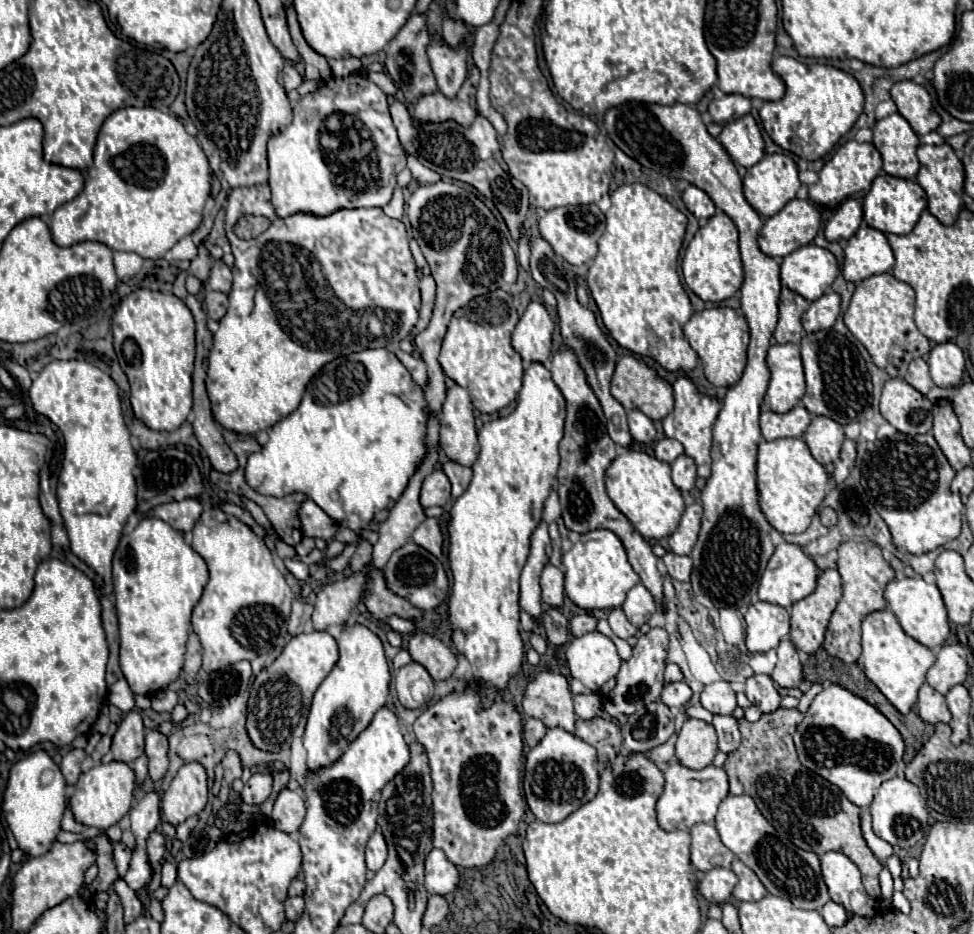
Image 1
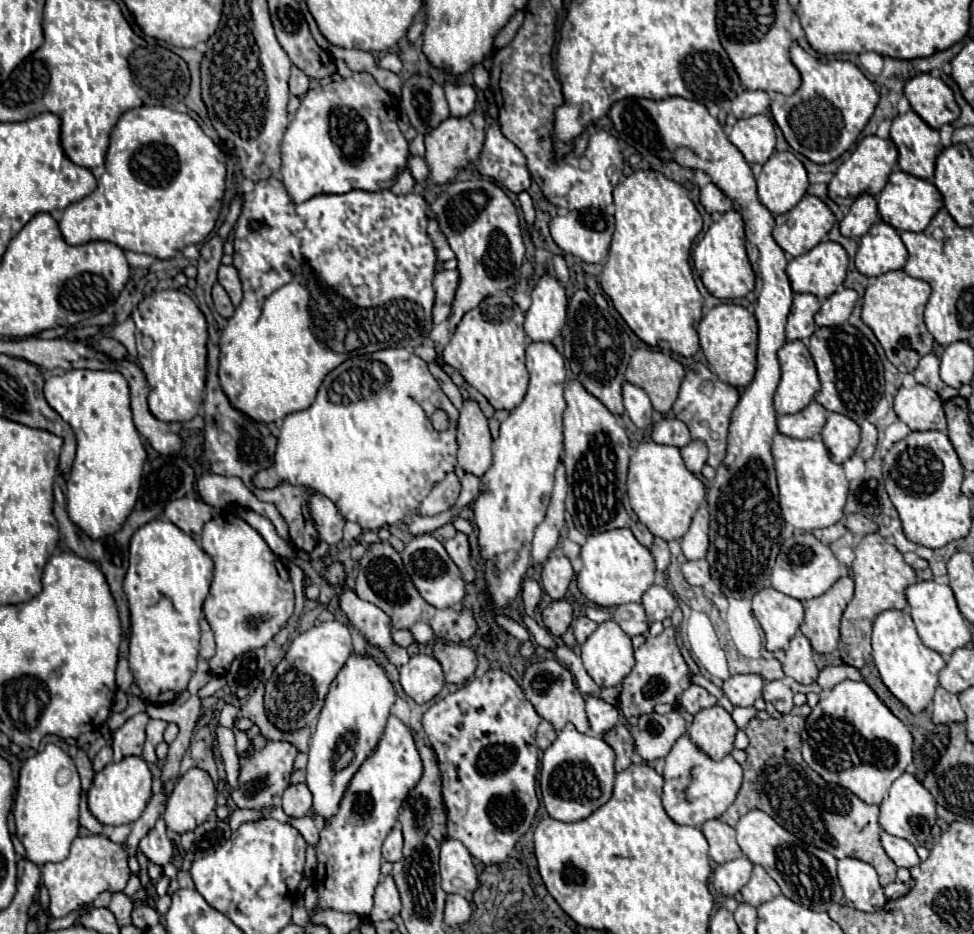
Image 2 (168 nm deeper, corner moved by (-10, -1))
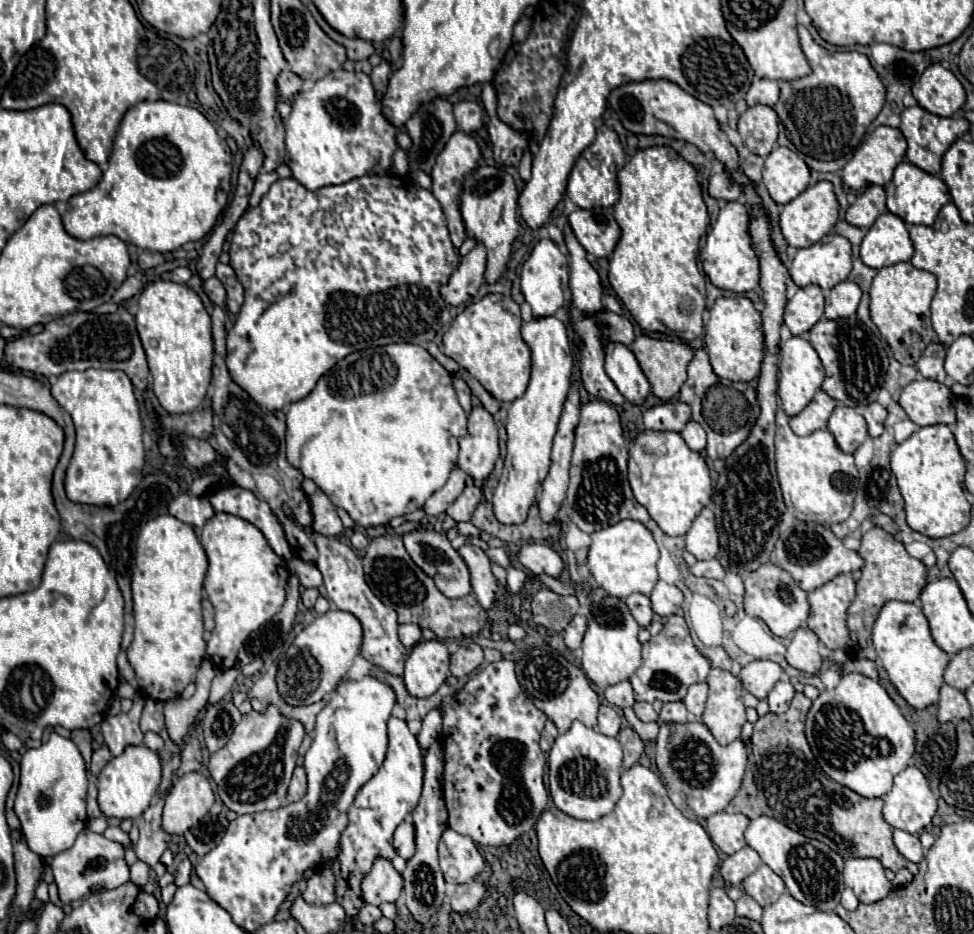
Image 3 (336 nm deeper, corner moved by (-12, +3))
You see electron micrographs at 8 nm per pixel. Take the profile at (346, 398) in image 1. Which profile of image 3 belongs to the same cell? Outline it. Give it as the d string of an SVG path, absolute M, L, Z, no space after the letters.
M390 344L390 346L366 348L366 350L348 354L344 360L340 360L334 368L330 368L318 380L316 388L306 398L290 404L290 408L286 410L286 426L288 426L286 456L290 464L300 468L306 478L314 480L316 486L330 498L334 506L344 508L358 528L372 528L372 526L384 526L396 516L404 516L422 508L424 502L446 484L446 478L458 458L458 438L466 436L466 412L458 404L456 390L452 386L452 374L436 358L432 358L428 350L414 344Z

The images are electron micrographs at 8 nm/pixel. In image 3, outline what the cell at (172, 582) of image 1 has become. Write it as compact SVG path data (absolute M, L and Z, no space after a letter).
M164 514L146 522L136 544L136 566L140 572L132 574L134 596L134 640L128 648L128 662L134 668L140 692L152 700L178 698L182 690L196 680L198 666L206 656L204 624L202 624L202 582L208 568L208 558L192 526L186 526L178 518Z

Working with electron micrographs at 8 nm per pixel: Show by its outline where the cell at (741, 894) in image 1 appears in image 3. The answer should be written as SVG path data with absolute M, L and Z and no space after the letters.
M762 864L754 874L750 874L742 882L742 888L760 906L768 906L768 904L776 902L786 892L786 886L784 886L782 878L778 874L774 874L766 864Z

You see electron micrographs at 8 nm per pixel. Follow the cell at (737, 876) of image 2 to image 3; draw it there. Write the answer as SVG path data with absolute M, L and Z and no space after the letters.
M744 846L736 854L730 854L724 858L724 862L720 866L720 874L722 874L726 884L740 886L742 880L746 876L750 876L760 864L762 864L762 860L760 860L758 852L752 850L750 846Z

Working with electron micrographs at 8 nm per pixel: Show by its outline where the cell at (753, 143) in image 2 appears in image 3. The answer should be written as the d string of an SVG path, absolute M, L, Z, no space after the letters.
M764 104L748 108L738 120L738 132L750 152L766 158L778 138L778 116L774 108Z

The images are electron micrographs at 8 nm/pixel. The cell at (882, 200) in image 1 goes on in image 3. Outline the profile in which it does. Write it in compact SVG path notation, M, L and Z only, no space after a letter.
M900 162L894 170L894 178L886 184L886 206L892 214L900 216L906 224L924 224L932 226L940 208L950 202L950 192L946 194L946 184L942 178L920 170L910 162Z

